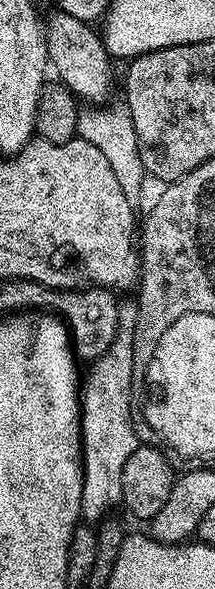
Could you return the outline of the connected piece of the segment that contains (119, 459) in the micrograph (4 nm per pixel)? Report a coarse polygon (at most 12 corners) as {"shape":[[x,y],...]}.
{"shape":[[138,304],[93,360],[82,405],[82,519],[122,503],[132,425]]}

